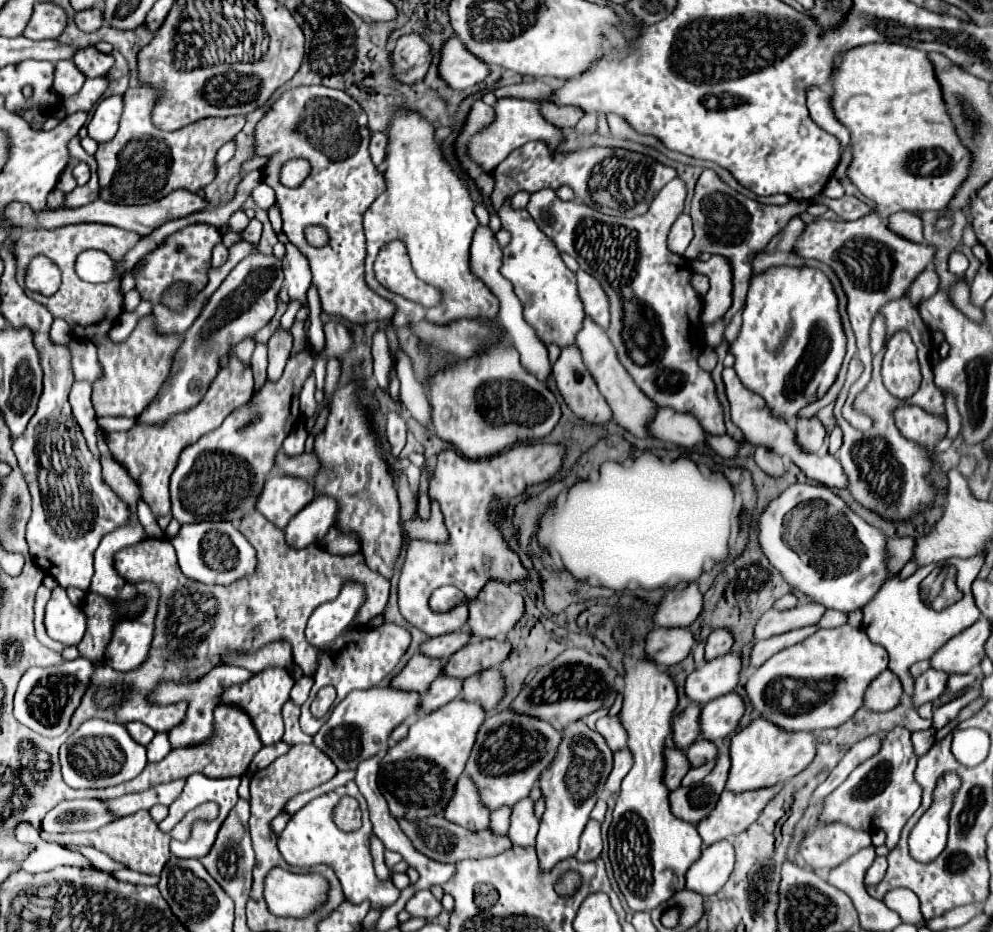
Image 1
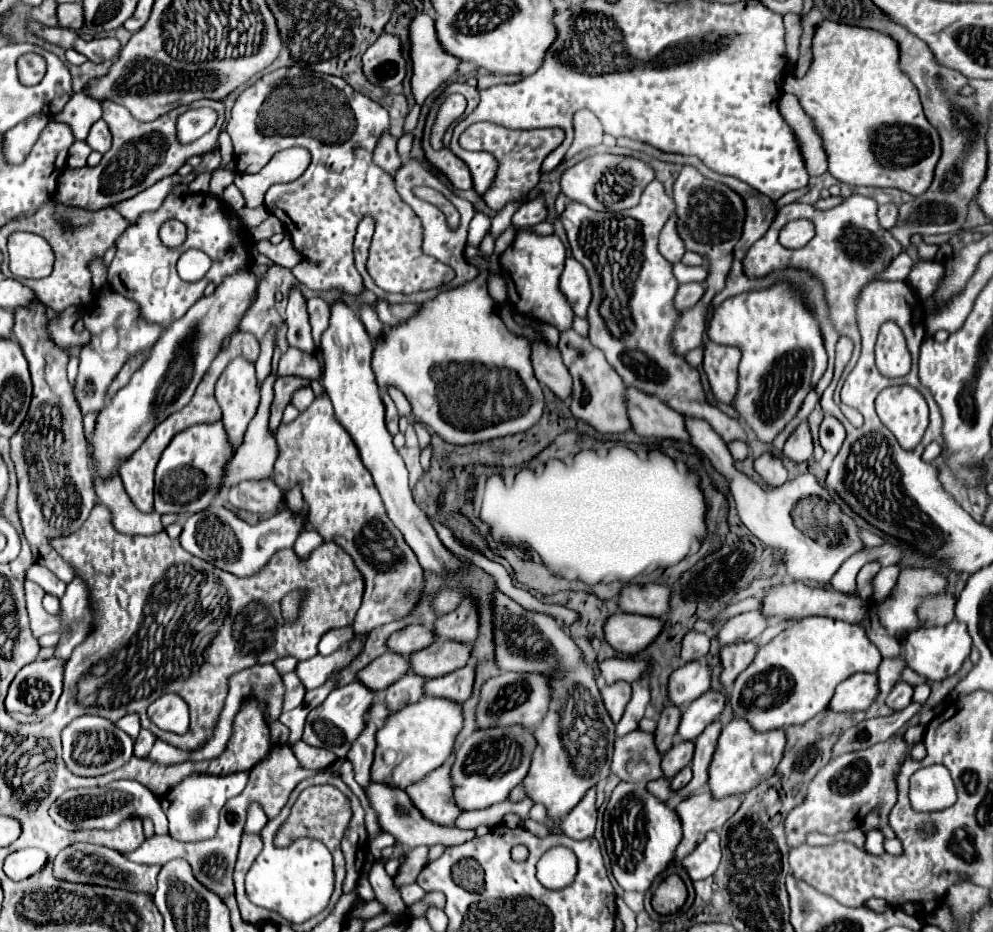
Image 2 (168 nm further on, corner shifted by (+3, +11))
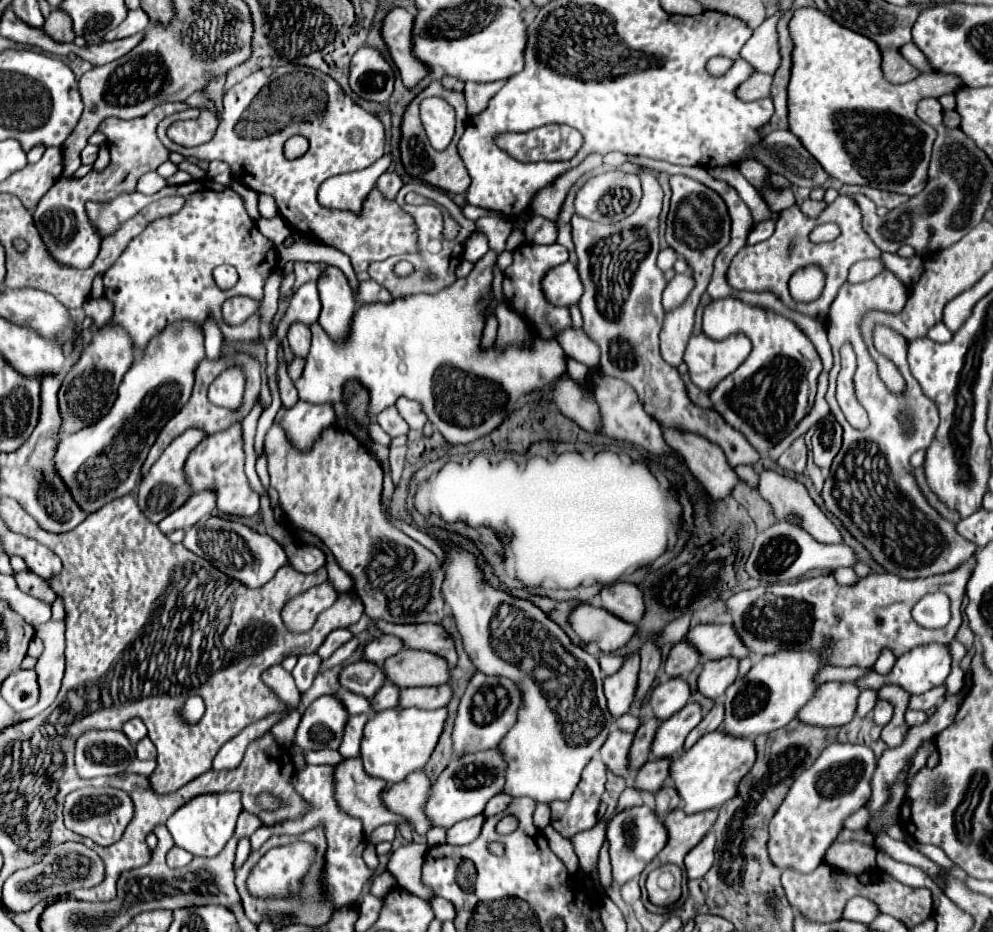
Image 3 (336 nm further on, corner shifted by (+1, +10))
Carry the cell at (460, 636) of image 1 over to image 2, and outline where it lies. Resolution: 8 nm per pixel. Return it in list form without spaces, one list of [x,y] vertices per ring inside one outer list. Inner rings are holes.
[[[412,624],[412,626],[402,628],[400,632],[394,632],[388,640],[388,648],[392,652],[412,656],[412,654],[424,650],[426,646],[430,646],[430,642],[434,642],[434,640],[436,640],[436,634],[430,626]]]

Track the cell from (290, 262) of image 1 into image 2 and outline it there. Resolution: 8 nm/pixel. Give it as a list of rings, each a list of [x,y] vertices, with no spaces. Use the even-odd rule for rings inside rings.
[[[292,286],[292,290],[290,290],[288,308],[286,308],[286,324],[288,324],[288,344],[306,354],[314,354],[316,344],[312,340],[306,298],[296,286]]]

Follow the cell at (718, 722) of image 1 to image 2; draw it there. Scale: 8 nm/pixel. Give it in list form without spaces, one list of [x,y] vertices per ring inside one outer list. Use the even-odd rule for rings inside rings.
[[[708,690],[702,698],[694,700],[682,712],[682,722],[678,726],[678,734],[682,740],[696,740],[702,730],[720,718],[726,708],[726,696],[716,690]]]

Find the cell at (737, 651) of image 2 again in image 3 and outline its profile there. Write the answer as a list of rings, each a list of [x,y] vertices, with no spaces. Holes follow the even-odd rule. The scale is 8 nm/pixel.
[[[720,659],[720,661],[706,661],[700,675],[698,675],[698,691],[716,701],[724,695],[726,687],[736,681],[738,673],[738,659]]]

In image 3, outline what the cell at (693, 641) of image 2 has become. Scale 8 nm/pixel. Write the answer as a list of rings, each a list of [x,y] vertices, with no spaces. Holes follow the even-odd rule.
[[[680,641],[670,649],[664,661],[664,671],[668,677],[686,677],[696,667],[698,657],[700,655],[696,655],[696,651],[688,647],[688,643]]]

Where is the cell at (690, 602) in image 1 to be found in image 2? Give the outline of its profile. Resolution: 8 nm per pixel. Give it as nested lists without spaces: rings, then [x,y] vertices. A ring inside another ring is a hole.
[[[644,584],[644,586],[626,586],[620,594],[622,612],[642,614],[662,618],[670,612],[672,592],[664,584]]]

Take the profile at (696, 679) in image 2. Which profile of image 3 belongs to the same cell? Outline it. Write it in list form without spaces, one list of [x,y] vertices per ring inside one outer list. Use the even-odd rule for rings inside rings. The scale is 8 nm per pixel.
[[[668,679],[660,683],[650,695],[650,707],[658,721],[670,719],[676,711],[680,711],[690,699],[690,689],[684,679]]]

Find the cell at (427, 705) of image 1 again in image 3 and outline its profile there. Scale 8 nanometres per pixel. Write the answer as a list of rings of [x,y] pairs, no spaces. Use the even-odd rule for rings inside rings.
[[[384,683],[384,685],[378,689],[378,693],[374,695],[374,699],[370,699],[372,709],[374,709],[374,711],[384,711],[384,709],[398,707],[398,695],[400,695],[400,689],[392,687],[392,683]]]

